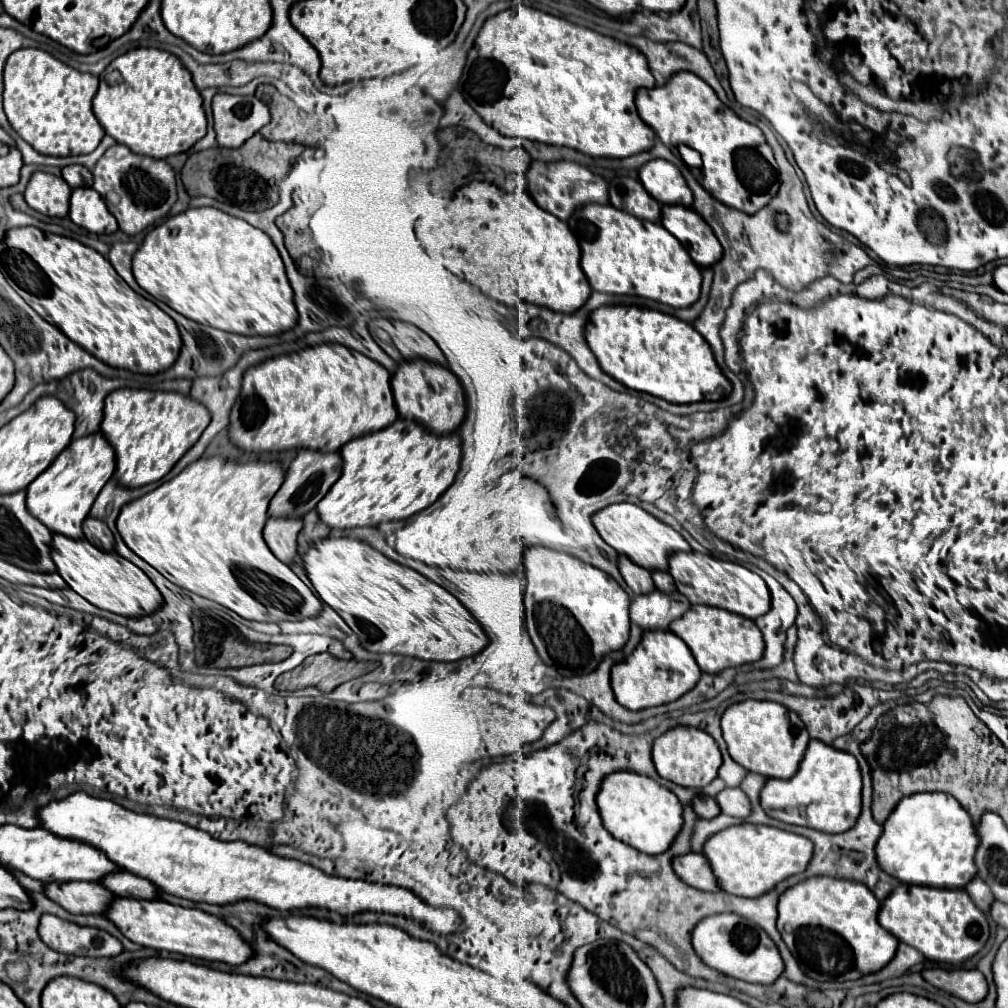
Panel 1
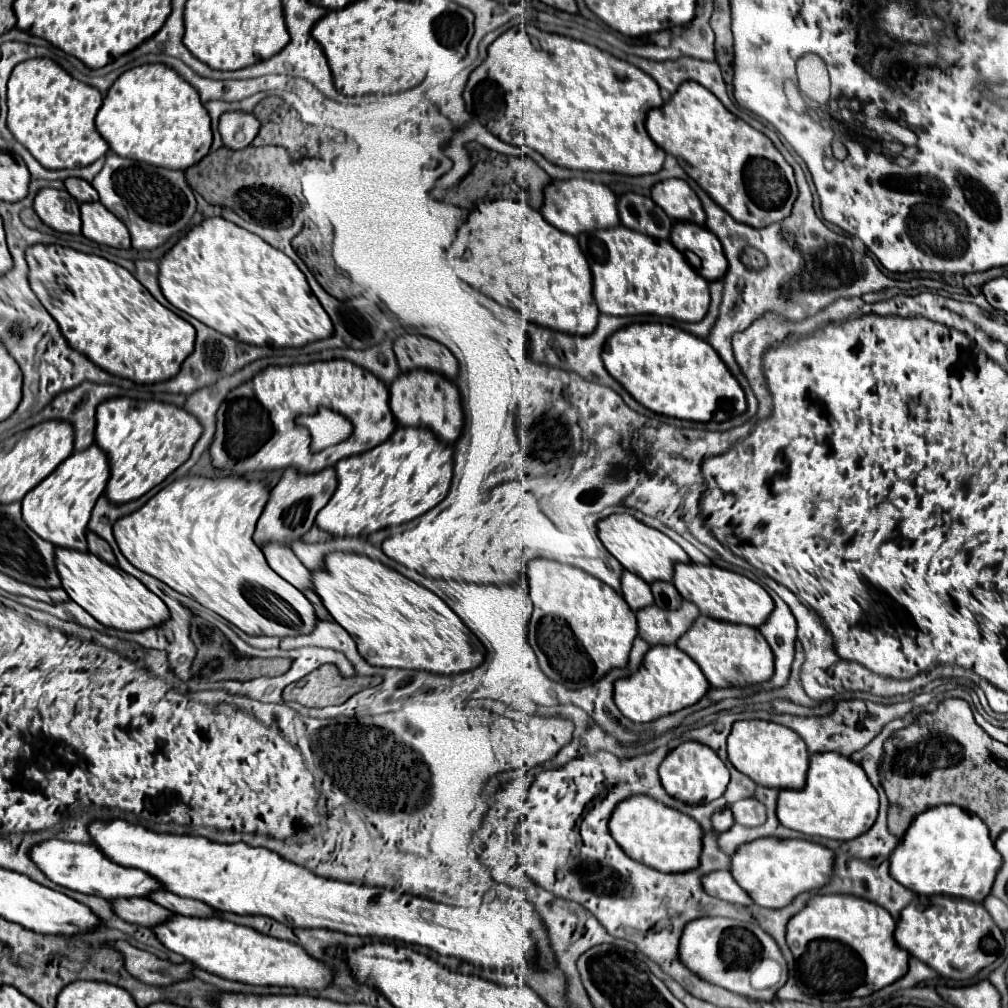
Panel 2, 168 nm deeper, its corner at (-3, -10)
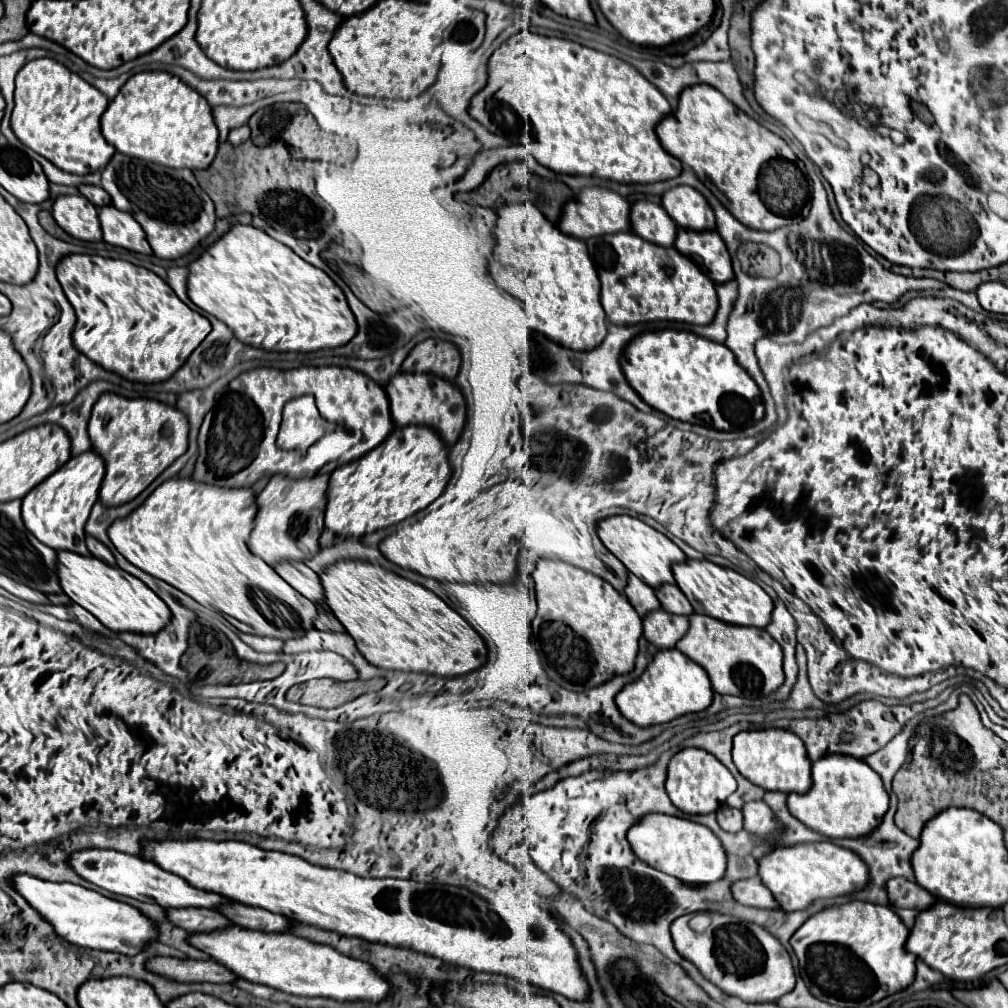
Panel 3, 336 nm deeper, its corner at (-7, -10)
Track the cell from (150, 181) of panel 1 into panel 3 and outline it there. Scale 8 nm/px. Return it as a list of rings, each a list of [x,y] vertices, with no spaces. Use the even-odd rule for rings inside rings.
[[[117,152],[101,172],[101,186],[111,194],[115,208],[133,214],[143,226],[147,240],[159,258],[181,258],[215,230],[215,204],[209,194],[201,190],[189,168],[165,168]]]

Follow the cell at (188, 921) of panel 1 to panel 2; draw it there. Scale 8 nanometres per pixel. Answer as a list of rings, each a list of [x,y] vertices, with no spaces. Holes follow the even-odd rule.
[[[175,914],[151,928],[157,940],[171,952],[183,956],[193,966],[255,986],[291,986],[291,988],[325,988],[331,982],[331,970],[299,950],[297,944],[269,938],[247,926],[237,926],[221,918],[191,918]]]

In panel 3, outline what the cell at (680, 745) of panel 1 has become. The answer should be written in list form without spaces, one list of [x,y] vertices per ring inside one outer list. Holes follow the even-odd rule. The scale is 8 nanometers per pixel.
[[[683,748],[669,762],[665,788],[667,788],[667,796],[681,812],[709,814],[709,812],[719,810],[725,804],[729,794],[735,792],[737,784],[735,784],[735,778],[731,776],[731,772],[709,752],[705,752],[701,748]]]

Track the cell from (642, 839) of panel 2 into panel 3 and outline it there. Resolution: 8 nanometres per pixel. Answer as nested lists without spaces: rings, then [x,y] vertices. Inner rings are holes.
[[[651,814],[645,816],[639,824],[635,824],[629,834],[629,844],[633,852],[653,866],[655,870],[661,870],[669,876],[679,878],[685,884],[709,884],[717,882],[725,876],[727,870],[727,852],[721,846],[719,838],[703,824],[685,820],[685,818],[675,818],[675,816],[665,816],[665,814]]]

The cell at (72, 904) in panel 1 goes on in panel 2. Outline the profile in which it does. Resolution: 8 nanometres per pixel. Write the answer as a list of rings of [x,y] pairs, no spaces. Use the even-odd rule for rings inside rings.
[[[115,898],[111,900],[111,906],[119,918],[137,926],[155,926],[171,916],[169,910],[147,898]]]

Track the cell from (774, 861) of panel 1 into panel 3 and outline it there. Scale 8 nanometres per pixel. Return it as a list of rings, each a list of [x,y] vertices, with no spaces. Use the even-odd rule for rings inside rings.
[[[831,842],[775,848],[759,860],[759,878],[773,892],[783,910],[805,910],[813,900],[835,898],[863,890],[869,882],[867,864],[851,850]]]

